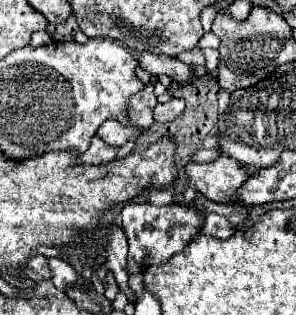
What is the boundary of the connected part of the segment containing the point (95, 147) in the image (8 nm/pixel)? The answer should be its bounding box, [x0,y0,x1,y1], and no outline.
[81,135,119,163]

